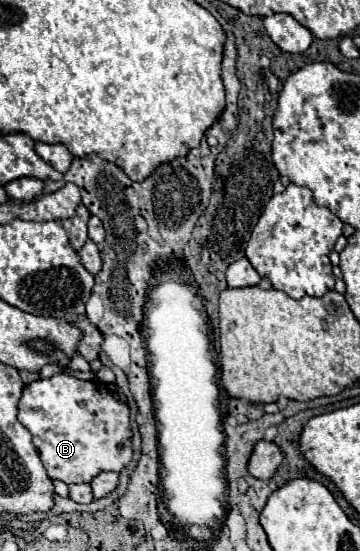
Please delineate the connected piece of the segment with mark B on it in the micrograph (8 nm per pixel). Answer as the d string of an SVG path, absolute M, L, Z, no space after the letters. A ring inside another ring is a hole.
M54 375L50 379L38 379L24 387L18 421L30 431L32 443L50 475L50 479L72 483L90 483L96 475L104 471L122 471L132 461L132 429L130 429L130 411L124 403L114 399L110 389L98 381L80 381L70 375Z

